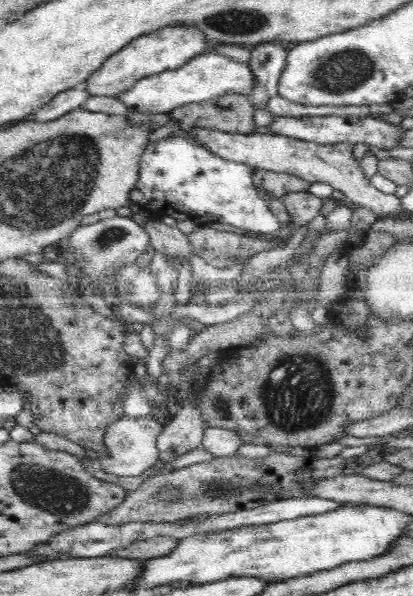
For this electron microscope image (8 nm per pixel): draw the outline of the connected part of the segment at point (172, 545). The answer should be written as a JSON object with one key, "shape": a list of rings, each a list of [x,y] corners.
{"shape":[[[159,535],[125,547],[112,549],[108,555],[114,558],[137,558],[138,560],[147,560],[168,554],[176,548],[178,542],[180,542],[180,540],[165,535]]]}

